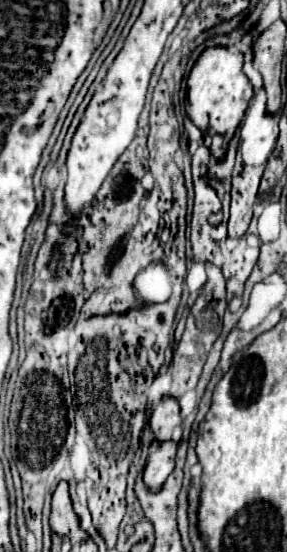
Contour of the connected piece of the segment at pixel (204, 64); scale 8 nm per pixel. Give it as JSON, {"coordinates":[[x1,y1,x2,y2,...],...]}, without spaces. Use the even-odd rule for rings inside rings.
{"coordinates":[[227,46,205,48,205,52,193,64,187,80,187,106,185,112,191,122,203,132,211,134,211,152,215,158,225,156,225,148,233,138,249,100,253,98,253,86,243,72,243,54,233,54]]}

